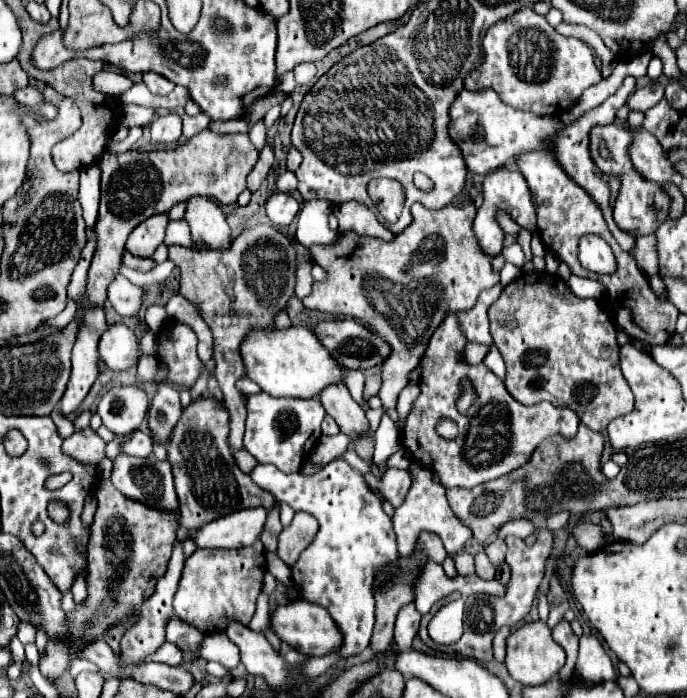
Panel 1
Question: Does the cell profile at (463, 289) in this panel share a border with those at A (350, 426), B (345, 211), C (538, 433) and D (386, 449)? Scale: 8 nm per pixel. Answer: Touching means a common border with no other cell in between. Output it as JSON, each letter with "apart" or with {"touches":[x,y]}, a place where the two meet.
{"A":{"touches":[368,426]},"B":{"touches":[364,236]},"C":{"touches":[432,334]},"D":{"touches":[374,444]}}

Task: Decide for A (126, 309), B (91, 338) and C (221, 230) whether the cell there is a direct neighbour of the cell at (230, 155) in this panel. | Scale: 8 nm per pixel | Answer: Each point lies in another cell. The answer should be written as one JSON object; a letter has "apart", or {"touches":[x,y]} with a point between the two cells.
{"A":{"touches":[109,285]},"B":{"touches":[97,306]},"C":{"touches":[206,197]}}

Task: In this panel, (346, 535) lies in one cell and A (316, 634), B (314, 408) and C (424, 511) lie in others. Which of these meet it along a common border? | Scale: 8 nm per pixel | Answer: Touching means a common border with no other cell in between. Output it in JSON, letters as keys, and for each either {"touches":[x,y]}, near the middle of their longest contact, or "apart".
{"A":{"touches":[333,622]},"B":{"touches":[271,463]},"C":{"touches":[395,536]}}

